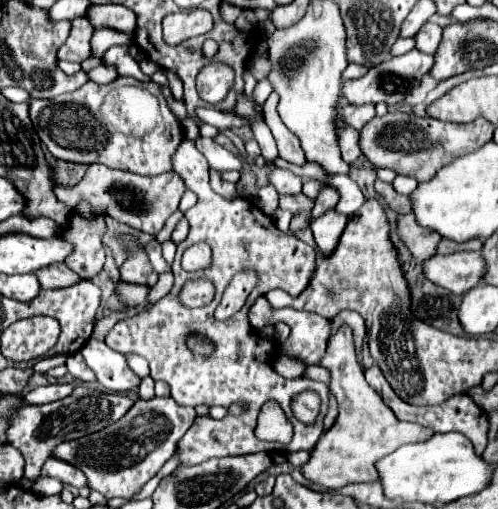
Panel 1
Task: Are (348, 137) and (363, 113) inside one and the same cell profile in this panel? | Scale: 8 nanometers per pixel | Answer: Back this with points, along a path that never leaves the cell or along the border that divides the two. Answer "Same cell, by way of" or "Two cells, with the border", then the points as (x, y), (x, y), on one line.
Two cells, with the border (340, 112), (344, 127), (360, 130)

